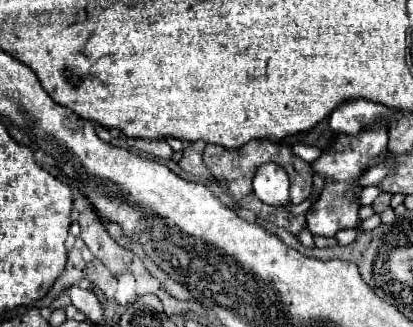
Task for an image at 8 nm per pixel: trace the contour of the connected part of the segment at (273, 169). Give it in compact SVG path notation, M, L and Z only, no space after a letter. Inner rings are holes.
M265 163L257 169L253 179L255 195L267 205L287 205L289 203L289 177L285 169L277 163Z

